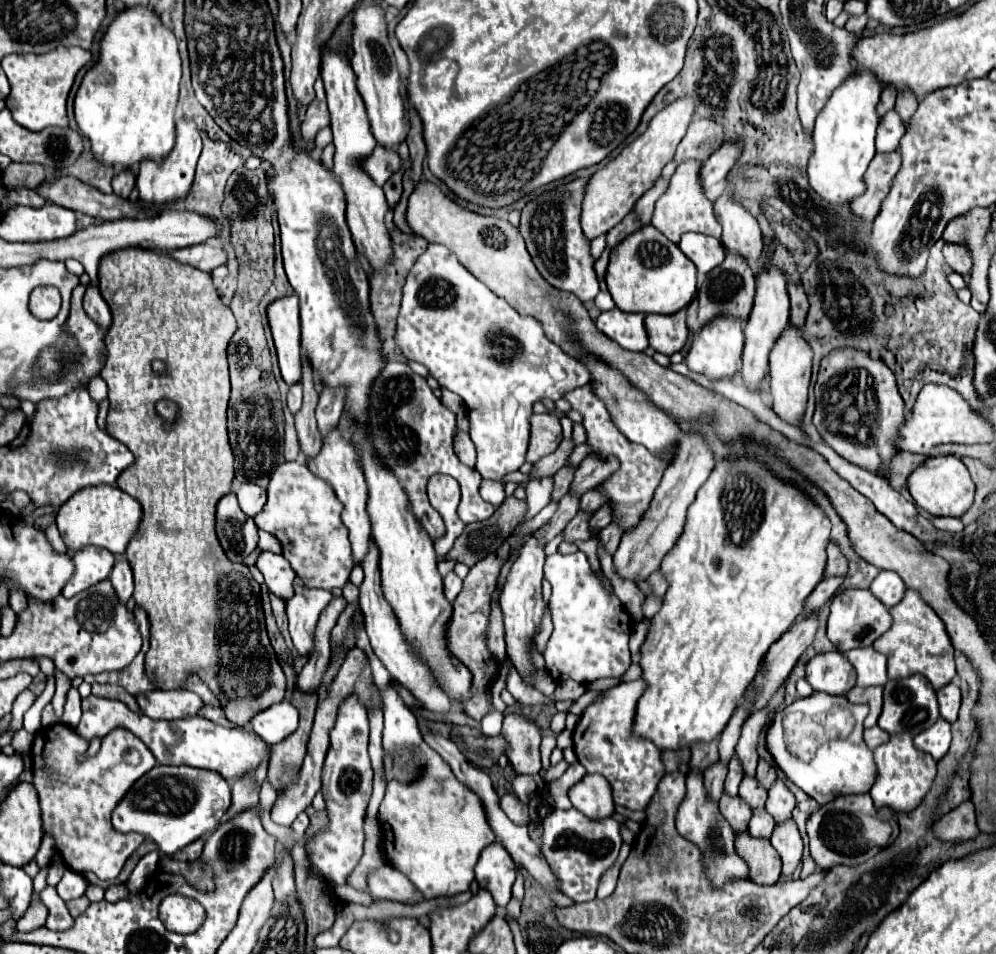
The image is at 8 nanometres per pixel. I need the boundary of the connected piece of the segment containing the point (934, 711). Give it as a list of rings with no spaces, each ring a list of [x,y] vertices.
[[[914,674],[904,680],[888,680],[884,684],[884,710],[878,718],[878,726],[890,734],[908,732],[910,736],[916,736],[930,728],[940,718],[938,712],[938,700],[932,684],[922,676]]]

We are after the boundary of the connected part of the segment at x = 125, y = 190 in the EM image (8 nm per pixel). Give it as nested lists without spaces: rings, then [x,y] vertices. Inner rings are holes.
[[[128,170],[118,172],[118,174],[112,178],[114,194],[116,194],[116,196],[120,196],[120,198],[128,198],[128,196],[130,196],[130,192],[134,190],[134,182],[136,182],[134,172],[128,172]]]

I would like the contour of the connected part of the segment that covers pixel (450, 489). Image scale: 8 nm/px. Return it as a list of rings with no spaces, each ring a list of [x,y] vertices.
[[[434,474],[428,480],[428,498],[430,498],[430,504],[440,512],[440,516],[446,524],[444,536],[440,536],[440,540],[434,542],[436,554],[442,558],[452,548],[452,544],[460,536],[460,532],[464,530],[464,522],[456,514],[456,508],[460,502],[460,486],[452,476]]]

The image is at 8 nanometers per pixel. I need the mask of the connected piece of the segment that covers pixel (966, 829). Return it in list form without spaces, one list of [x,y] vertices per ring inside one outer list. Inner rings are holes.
[[[970,800],[962,802],[958,808],[942,816],[934,826],[932,832],[938,840],[944,842],[968,842],[974,840],[980,832],[976,826],[976,814]]]

